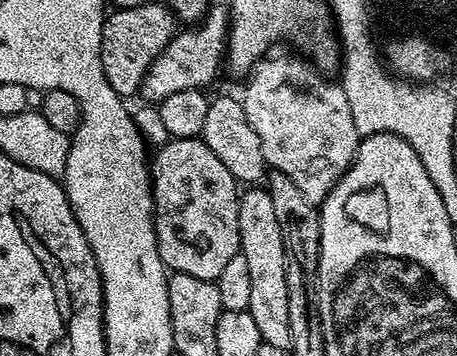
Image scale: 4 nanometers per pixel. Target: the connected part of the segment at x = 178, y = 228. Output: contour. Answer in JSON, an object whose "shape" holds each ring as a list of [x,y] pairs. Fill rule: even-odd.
{"shape":[[[169,139],[167,143],[157,156],[155,153],[152,164],[153,173],[163,178],[153,185],[153,220],[159,256],[169,271],[214,282],[240,251],[238,181],[203,139]]]}

